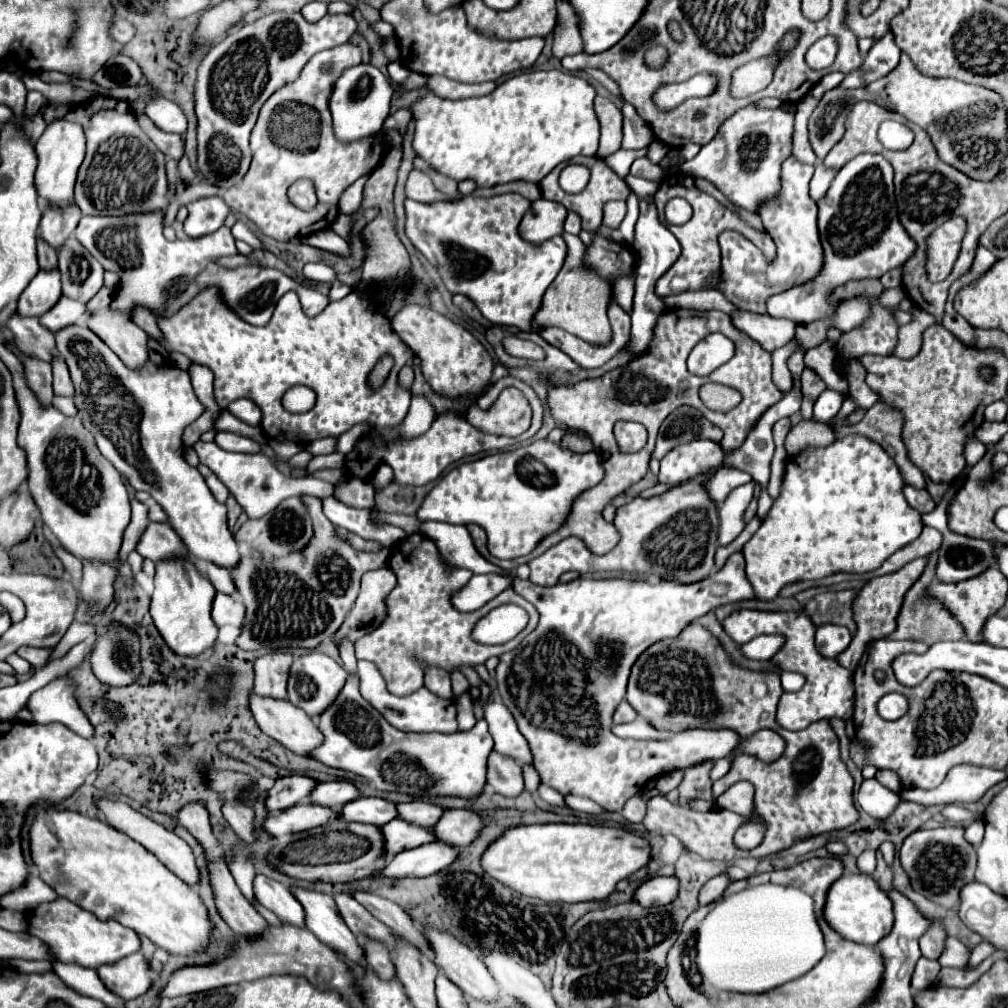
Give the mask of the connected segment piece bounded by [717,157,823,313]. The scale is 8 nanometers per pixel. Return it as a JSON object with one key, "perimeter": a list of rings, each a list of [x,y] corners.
{"perimeter":[[[789,157],[783,163],[783,189],[777,201],[771,201],[763,207],[761,219],[766,231],[773,237],[777,245],[777,259],[767,263],[761,251],[737,231],[723,231],[719,235],[721,250],[721,281],[719,290],[729,301],[733,301],[739,309],[747,309],[753,313],[765,313],[765,301],[773,293],[781,293],[793,285],[799,285],[803,279],[813,279],[821,269],[821,243],[817,233],[817,205],[809,197],[809,181],[813,177],[813,165],[805,165],[795,157]]]}

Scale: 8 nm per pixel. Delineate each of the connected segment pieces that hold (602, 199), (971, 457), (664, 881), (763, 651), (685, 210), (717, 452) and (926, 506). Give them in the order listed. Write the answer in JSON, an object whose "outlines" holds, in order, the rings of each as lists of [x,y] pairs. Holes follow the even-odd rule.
{"outlines":[[[[573,157],[571,161],[565,161],[565,163],[557,165],[557,169],[553,169],[553,173],[549,173],[549,177],[545,177],[545,191],[543,191],[543,181],[541,181],[541,195],[543,195],[545,199],[549,199],[549,201],[557,201],[557,203],[565,205],[566,209],[575,211],[575,213],[578,213],[581,217],[582,229],[595,231],[595,229],[599,229],[599,225],[601,225],[603,205],[605,205],[607,201],[611,201],[611,199],[627,199],[627,185],[625,185],[625,181],[621,181],[621,179],[615,175],[615,171],[613,171],[611,167],[607,167],[607,163],[605,163],[603,159],[599,159],[599,157],[583,157],[583,159],[581,159],[581,157]],[[569,163],[581,163],[581,165],[585,165],[585,167],[591,171],[589,185],[587,185],[581,193],[565,193],[565,191],[559,187],[559,183],[557,183],[559,173],[561,173]]],[[[969,435],[967,441],[965,441],[965,449],[963,449],[963,455],[965,455],[965,461],[969,467],[973,467],[977,461],[981,461],[981,457],[985,455],[985,445],[975,437],[975,435]]],[[[649,877],[643,885],[637,887],[633,899],[641,907],[657,907],[667,905],[677,895],[677,879],[675,877]]],[[[761,635],[745,645],[741,645],[741,653],[753,661],[767,661],[771,659],[779,647],[783,645],[783,637],[779,635]]],[[[671,199],[665,207],[665,217],[669,225],[681,225],[691,217],[691,205],[685,199]]],[[[693,439],[685,445],[677,445],[661,459],[659,481],[679,483],[699,475],[709,475],[723,465],[723,451],[715,441]]],[[[905,487],[903,489],[905,493],[905,499],[909,501],[909,505],[913,509],[917,509],[919,513],[929,513],[931,509],[935,509],[935,501],[931,499],[931,495],[927,491],[921,491],[921,489],[915,489],[915,487]]]]}

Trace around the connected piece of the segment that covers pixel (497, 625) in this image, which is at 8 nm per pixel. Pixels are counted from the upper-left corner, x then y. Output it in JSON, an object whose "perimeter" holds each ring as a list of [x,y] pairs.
{"perimeter":[[[501,605],[475,623],[471,639],[483,645],[507,643],[525,629],[527,621],[529,615],[525,609],[517,605]]]}

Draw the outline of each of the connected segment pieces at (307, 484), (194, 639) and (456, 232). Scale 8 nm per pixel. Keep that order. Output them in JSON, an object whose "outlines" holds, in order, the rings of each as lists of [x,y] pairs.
{"outlines":[[[[197,441],[193,445],[193,449],[197,451],[199,461],[203,465],[207,465],[219,477],[219,481],[235,495],[237,503],[243,507],[243,511],[249,515],[249,519],[259,519],[259,517],[267,515],[283,499],[299,495],[299,493],[307,493],[307,495],[315,495],[315,497],[323,499],[323,497],[333,495],[333,491],[335,491],[335,485],[321,481],[321,479],[315,479],[315,477],[301,477],[295,481],[283,477],[277,471],[277,467],[273,465],[273,461],[269,457],[265,457],[263,453],[257,453],[257,455],[231,453],[231,451],[217,447],[215,443],[205,443],[205,441]]],[[[187,557],[187,561],[173,559],[157,563],[151,617],[169,649],[173,649],[173,653],[181,657],[197,657],[199,653],[213,649],[219,633],[217,625],[211,619],[215,593],[217,591],[209,583],[209,579],[197,569],[191,557]]],[[[499,195],[491,199],[475,199],[465,197],[459,201],[447,201],[447,203],[419,203],[413,199],[405,201],[405,235],[409,241],[419,249],[425,259],[437,269],[441,275],[445,287],[451,293],[461,293],[469,297],[481,315],[491,321],[493,325],[515,325],[521,331],[529,329],[529,321],[541,309],[541,297],[549,283],[555,279],[555,275],[561,269],[561,259],[565,259],[565,241],[563,237],[553,237],[541,245],[531,245],[523,241],[517,233],[519,221],[529,209],[531,201],[521,195]]]]}

